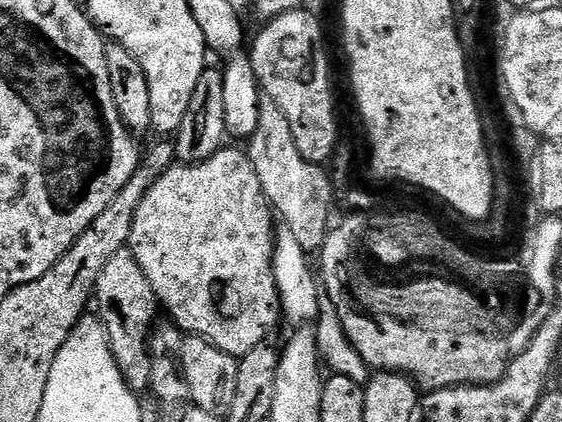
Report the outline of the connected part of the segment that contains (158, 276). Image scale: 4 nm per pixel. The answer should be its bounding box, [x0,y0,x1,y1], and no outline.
[128,146,282,358]

